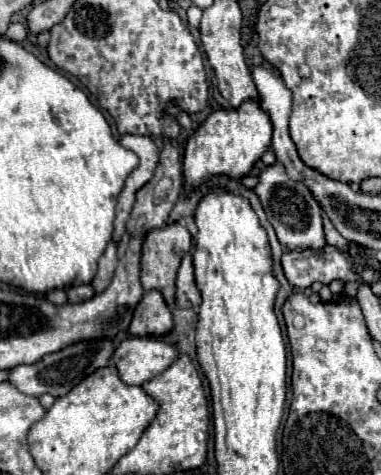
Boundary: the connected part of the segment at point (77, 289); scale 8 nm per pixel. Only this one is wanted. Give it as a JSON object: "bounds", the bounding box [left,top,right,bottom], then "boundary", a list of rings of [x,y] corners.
{"bounds":[67,284,95,302],"boundary":[[[81,284],[81,286],[71,286],[67,290],[67,296],[69,296],[69,302],[85,302],[89,298],[93,298],[95,290],[91,284]]]}

